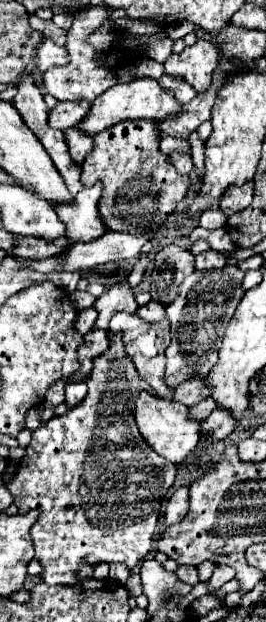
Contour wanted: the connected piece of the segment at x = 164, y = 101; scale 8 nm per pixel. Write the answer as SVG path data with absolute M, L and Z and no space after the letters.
M133 79L127 83L117 83L115 87L107 89L101 97L97 97L89 113L85 115L85 121L81 121L77 129L89 135L97 135L107 127L121 123L125 119L165 119L169 115L177 115L179 111L181 103L175 101L167 91L163 91L155 79Z

